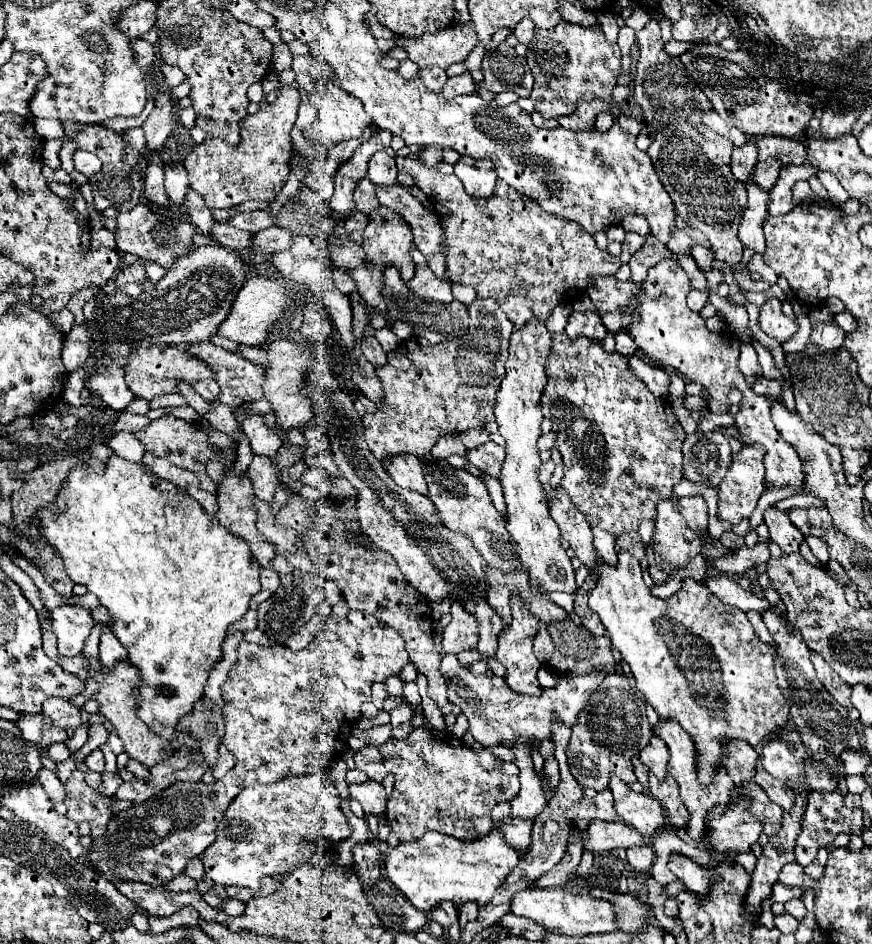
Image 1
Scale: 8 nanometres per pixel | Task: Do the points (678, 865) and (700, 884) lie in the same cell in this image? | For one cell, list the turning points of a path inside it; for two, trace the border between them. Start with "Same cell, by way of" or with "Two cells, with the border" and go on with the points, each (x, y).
Same cell, by way of (689, 872)

